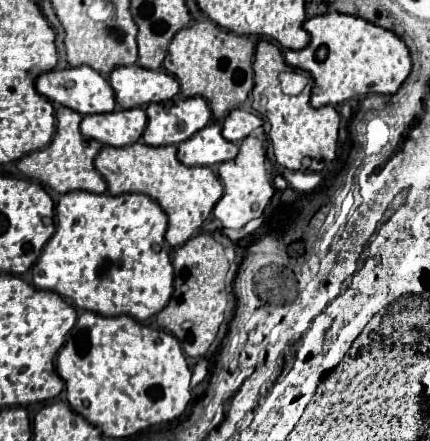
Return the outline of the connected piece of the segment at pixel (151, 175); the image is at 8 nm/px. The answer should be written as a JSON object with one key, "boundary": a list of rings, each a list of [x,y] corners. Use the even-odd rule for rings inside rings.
{"boundary":[[[134,143],[130,147],[102,147],[94,161],[96,169],[102,173],[102,177],[108,183],[108,191],[112,195],[122,195],[122,193],[142,193],[152,197],[168,215],[168,231],[166,231],[166,241],[172,247],[184,245],[194,231],[200,229],[200,225],[210,217],[214,205],[222,197],[222,183],[218,175],[210,167],[186,167],[176,159],[176,147],[174,145],[164,145],[162,149],[154,149],[144,143]]]}

